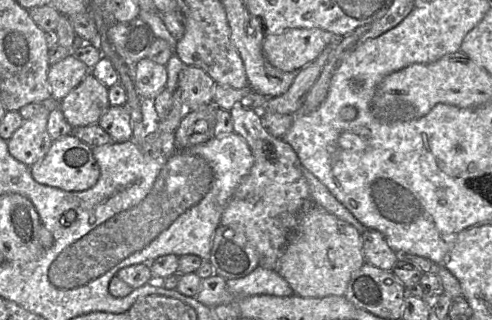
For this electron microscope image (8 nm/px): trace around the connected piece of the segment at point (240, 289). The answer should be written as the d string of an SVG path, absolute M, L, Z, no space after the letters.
M257 266L249 274L237 279L228 279L227 288L237 298L253 295L286 297L294 295L288 282L275 270Z

